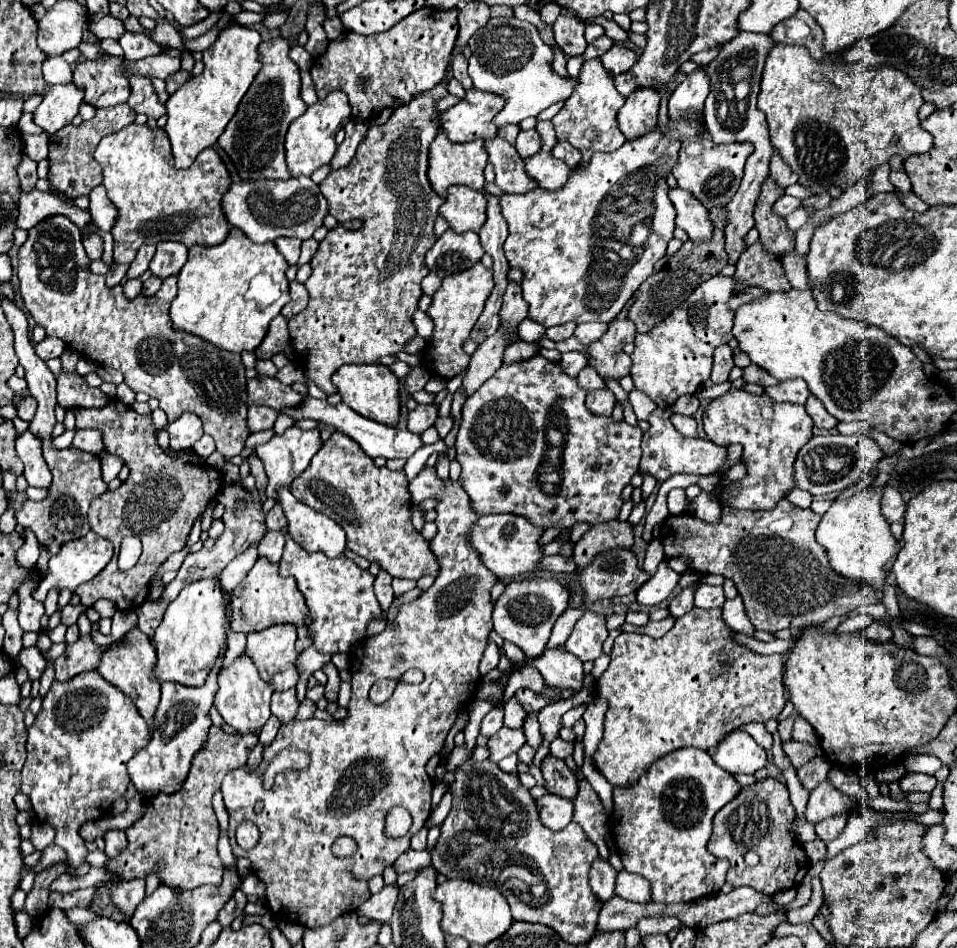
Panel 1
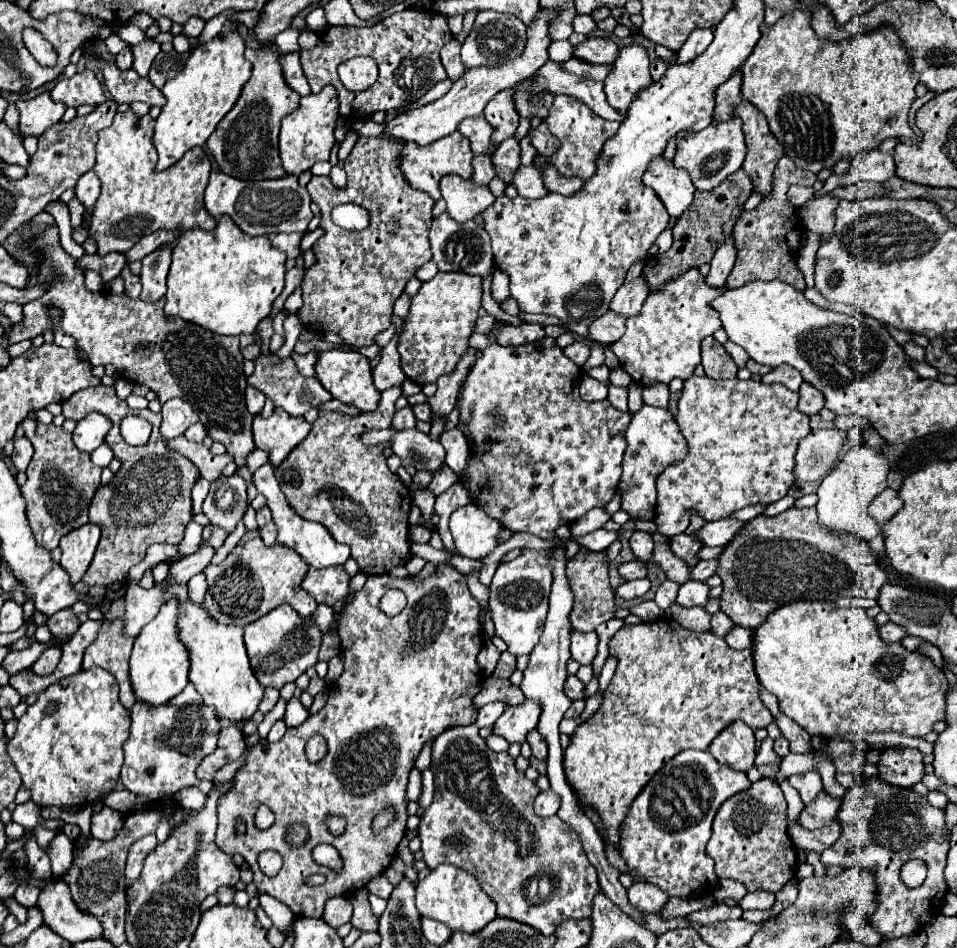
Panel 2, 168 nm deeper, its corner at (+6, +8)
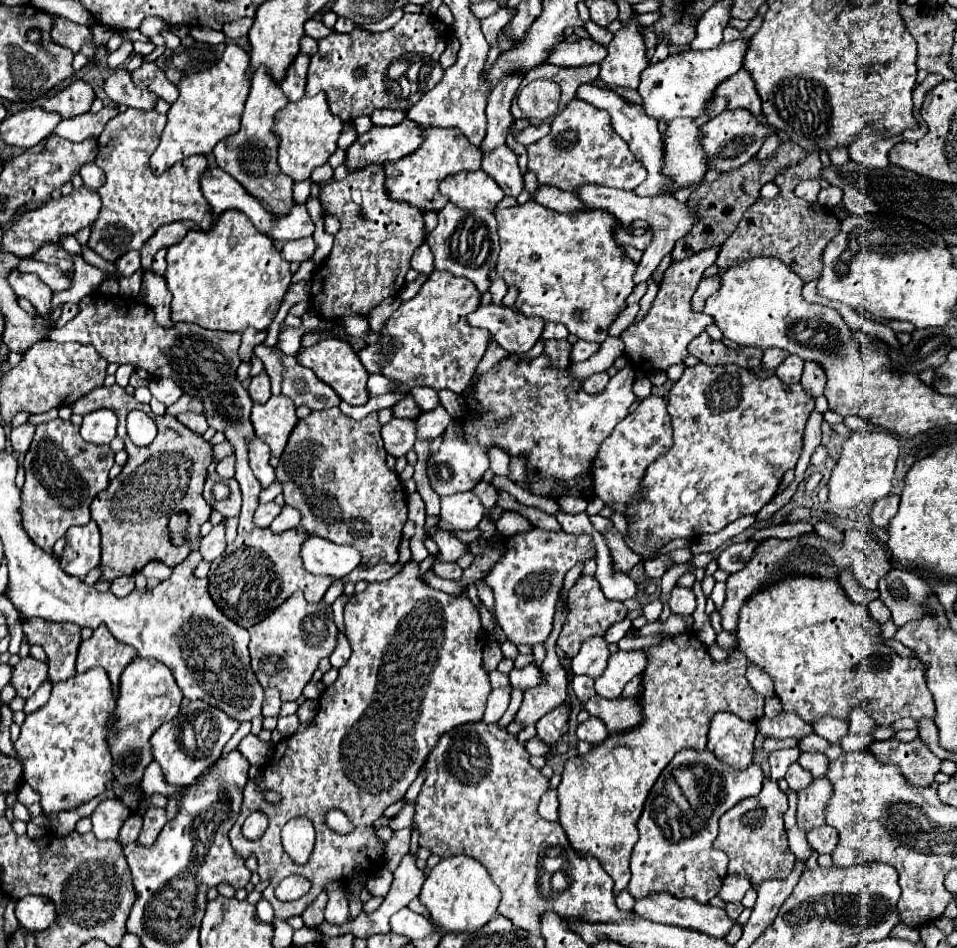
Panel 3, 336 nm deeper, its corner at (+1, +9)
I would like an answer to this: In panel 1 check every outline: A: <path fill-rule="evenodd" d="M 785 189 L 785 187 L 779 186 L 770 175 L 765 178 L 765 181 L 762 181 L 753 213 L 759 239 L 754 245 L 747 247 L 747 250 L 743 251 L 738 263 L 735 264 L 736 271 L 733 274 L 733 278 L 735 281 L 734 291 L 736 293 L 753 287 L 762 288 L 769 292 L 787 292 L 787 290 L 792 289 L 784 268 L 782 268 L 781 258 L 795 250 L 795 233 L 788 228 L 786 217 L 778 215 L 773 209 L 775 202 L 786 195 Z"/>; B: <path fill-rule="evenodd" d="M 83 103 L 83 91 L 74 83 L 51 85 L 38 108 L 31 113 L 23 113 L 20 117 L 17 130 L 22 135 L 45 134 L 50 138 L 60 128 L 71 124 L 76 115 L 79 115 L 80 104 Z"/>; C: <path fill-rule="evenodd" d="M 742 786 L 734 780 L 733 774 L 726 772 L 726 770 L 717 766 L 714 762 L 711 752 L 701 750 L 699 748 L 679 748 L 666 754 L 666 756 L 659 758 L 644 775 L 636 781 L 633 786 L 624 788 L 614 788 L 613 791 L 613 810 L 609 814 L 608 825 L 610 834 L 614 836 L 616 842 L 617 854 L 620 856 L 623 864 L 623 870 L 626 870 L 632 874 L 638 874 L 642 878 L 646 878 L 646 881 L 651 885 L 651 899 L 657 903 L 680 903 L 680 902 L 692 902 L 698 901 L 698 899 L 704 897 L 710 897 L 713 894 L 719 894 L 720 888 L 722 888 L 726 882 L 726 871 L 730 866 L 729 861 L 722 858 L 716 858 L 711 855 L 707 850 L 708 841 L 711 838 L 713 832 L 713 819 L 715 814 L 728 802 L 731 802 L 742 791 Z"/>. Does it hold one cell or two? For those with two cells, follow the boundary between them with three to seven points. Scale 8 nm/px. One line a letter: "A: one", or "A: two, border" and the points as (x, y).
A: two, border (759, 238), (761, 244), (766, 249), (781, 257)
B: two, border (31, 113), (31, 119), (46, 134)
C: one

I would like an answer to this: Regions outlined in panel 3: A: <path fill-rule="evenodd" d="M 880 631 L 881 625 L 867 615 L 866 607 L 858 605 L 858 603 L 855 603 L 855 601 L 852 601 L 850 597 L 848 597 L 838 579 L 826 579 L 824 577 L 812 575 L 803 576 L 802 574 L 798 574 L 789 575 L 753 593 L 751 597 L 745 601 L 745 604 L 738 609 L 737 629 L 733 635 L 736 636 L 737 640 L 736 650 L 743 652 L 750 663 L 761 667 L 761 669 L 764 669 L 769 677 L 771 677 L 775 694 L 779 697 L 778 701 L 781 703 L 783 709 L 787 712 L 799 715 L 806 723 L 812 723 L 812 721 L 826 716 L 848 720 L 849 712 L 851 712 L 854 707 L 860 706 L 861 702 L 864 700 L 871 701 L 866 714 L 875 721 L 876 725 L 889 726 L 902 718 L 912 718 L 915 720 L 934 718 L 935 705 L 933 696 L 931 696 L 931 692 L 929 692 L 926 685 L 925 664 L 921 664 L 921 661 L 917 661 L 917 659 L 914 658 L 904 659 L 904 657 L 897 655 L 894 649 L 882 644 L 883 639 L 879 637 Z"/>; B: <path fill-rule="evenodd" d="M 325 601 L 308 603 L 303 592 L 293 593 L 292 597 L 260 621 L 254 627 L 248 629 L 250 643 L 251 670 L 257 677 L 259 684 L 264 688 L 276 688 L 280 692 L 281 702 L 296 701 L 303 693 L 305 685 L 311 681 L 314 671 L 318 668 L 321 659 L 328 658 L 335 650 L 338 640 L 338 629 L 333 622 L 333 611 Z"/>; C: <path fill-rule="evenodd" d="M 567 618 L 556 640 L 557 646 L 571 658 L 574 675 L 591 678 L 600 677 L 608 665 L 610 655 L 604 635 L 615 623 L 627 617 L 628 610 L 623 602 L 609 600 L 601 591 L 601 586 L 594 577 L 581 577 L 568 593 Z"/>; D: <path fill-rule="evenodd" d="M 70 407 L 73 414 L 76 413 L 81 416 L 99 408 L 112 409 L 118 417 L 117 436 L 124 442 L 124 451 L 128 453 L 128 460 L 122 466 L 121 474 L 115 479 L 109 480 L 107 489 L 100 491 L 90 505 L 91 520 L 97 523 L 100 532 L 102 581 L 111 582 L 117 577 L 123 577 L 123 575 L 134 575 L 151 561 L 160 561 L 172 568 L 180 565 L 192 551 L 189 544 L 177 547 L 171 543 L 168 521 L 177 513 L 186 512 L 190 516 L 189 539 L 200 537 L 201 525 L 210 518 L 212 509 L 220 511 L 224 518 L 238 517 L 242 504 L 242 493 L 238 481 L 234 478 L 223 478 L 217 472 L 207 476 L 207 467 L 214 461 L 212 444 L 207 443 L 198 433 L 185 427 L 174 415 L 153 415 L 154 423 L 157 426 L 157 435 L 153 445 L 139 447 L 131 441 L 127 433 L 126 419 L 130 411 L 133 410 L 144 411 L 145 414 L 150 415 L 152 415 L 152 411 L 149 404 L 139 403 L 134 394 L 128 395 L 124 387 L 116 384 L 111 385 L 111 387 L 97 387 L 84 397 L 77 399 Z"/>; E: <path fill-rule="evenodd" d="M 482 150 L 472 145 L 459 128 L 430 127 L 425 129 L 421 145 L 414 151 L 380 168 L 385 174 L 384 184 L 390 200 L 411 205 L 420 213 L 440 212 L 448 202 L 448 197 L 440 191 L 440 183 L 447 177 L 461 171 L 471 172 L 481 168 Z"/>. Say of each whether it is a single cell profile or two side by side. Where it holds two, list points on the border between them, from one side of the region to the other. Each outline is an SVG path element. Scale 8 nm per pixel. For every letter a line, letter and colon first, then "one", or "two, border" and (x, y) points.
A: one
B: one
C: two, border (603, 637), (589, 637), (580, 645), (578, 651), (571, 658)
D: two, border (207, 476), (204, 480), (201, 494), (212, 508)
E: one

